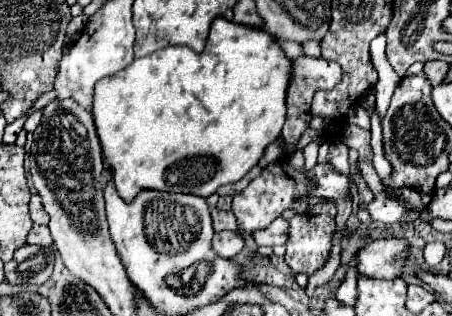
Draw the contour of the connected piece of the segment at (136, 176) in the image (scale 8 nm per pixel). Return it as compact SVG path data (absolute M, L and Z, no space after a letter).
M217 18L211 24L211 32L209 32L209 42L205 46L205 50L201 54L195 54L193 50L189 50L187 46L169 46L163 48L159 52L153 52L149 56L137 58L133 60L127 68L123 68L121 72L107 76L103 80L99 80L95 84L95 94L93 94L93 120L95 120L95 128L97 128L97 136L103 148L103 160L105 166L111 170L111 180L117 188L117 194L131 202L141 190L163 190L163 192L183 192L183 194L197 194L197 196L211 196L219 186L223 184L233 184L239 182L263 156L263 150L267 144L271 144L273 140L277 140L281 126L285 122L285 92L287 92L287 84L291 78L291 62L287 60L287 56L283 54L283 50L275 44L275 38L265 32L265 30L257 30L257 28L245 28L243 24L235 24L223 18Z

